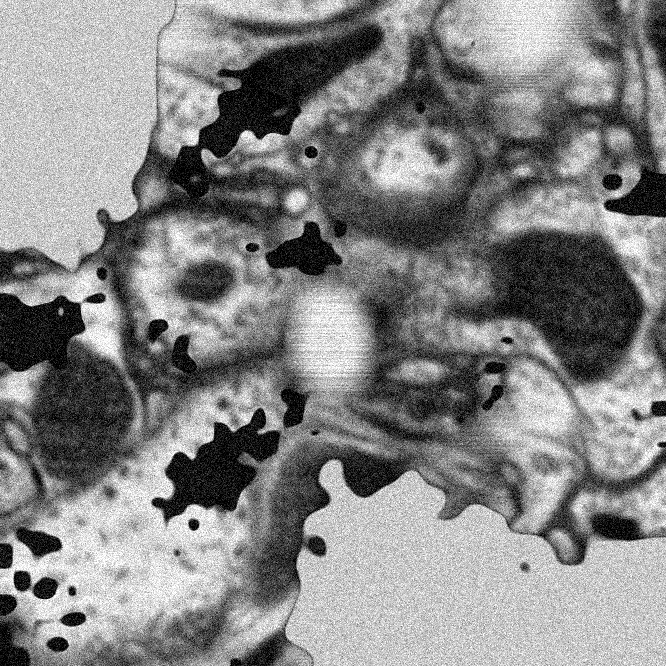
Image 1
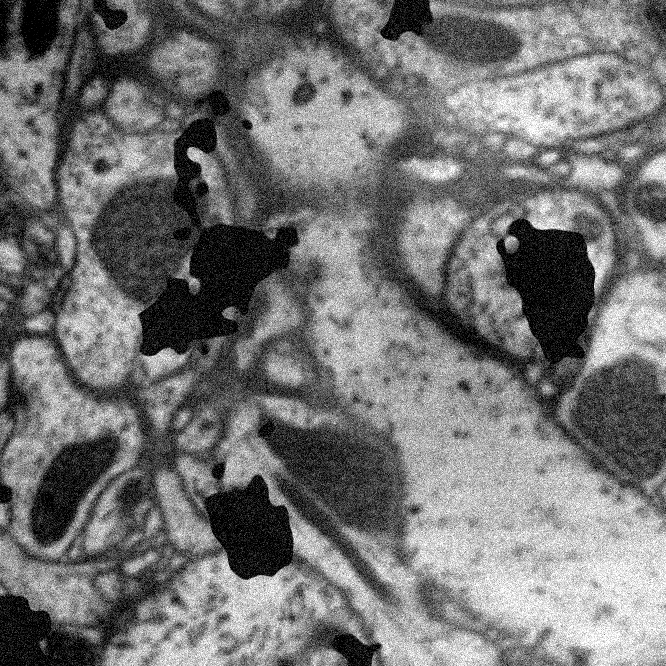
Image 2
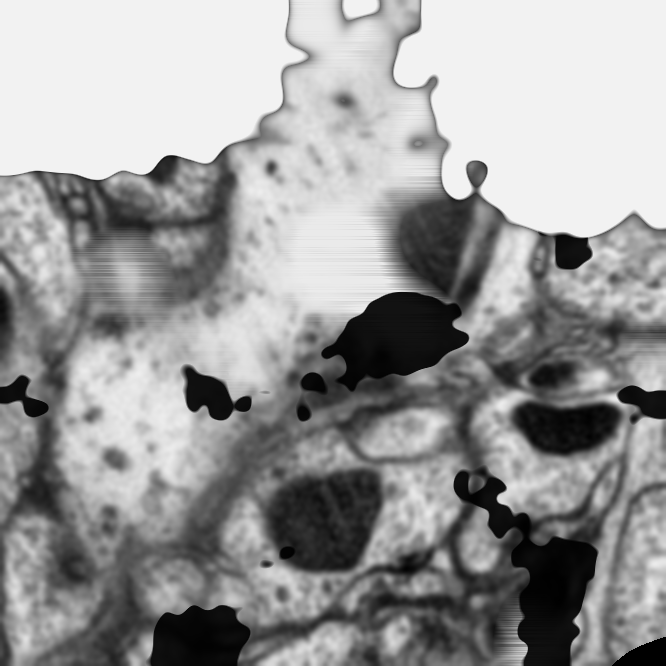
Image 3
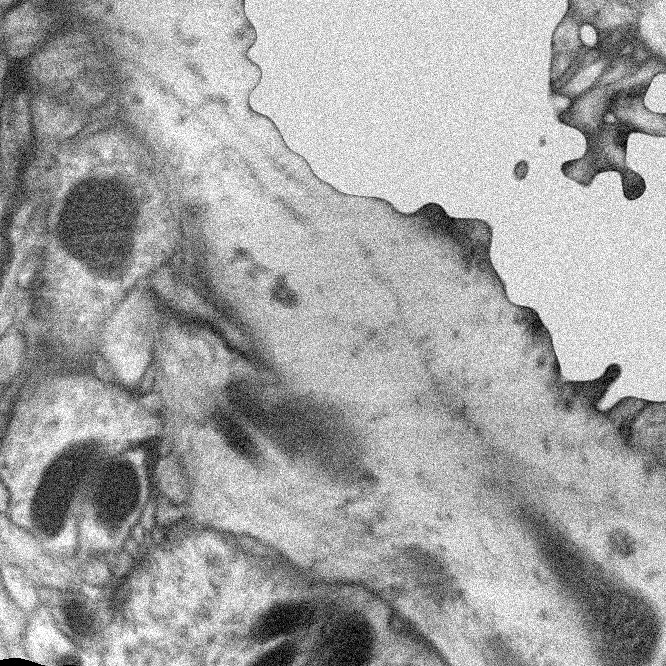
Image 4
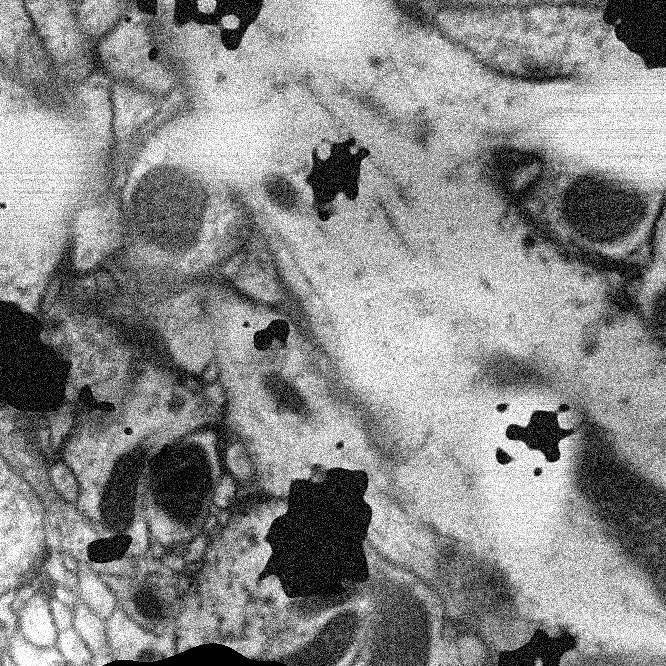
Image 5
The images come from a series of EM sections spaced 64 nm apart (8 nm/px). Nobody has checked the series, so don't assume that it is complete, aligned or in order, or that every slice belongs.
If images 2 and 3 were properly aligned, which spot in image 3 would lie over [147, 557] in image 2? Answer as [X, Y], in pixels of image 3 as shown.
[592, 338]

